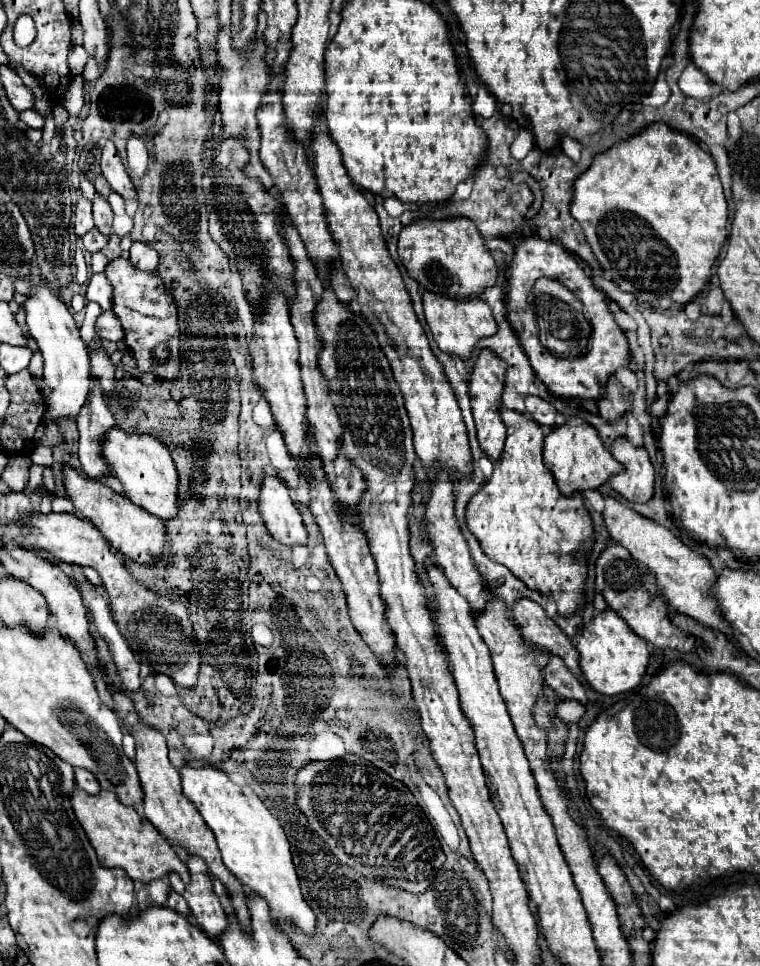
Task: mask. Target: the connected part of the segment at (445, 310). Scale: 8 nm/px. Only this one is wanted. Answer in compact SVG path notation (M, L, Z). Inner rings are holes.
M423 291L423 309L425 309L425 321L433 333L435 343L445 353L457 355L461 359L467 359L477 343L477 339L485 335L493 335L497 331L497 323L491 315L491 307L481 297L467 297L467 299L453 299L447 295L437 295L431 291Z

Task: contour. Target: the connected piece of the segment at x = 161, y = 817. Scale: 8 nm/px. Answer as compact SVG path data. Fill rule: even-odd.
M109 685L109 691L113 695L113 701L115 701L115 711L121 715L121 719L129 725L129 733L135 737L137 741L137 757L135 757L135 767L139 771L139 779L141 779L141 785L143 785L143 791L145 791L145 817L157 827L157 831L167 837L173 845L181 847L183 853L187 855L197 855L201 857L207 867L209 867L209 873L213 879L219 879L227 893L229 893L229 899L231 899L231 905L235 909L235 917L237 917L237 923L241 929L251 929L251 915L249 915L249 907L247 907L247 895L245 891L241 889L241 883L229 873L229 869L225 869L223 861L221 861L221 853L217 849L217 843L215 843L215 837L211 833L211 829L207 829L205 821L199 817L197 809L193 807L193 803L183 795L183 789L181 789L181 775L179 771L169 763L167 759L167 745L165 745L165 737L143 725L135 713L135 707L131 703L131 699L127 695L123 695L121 691L115 691L111 685Z

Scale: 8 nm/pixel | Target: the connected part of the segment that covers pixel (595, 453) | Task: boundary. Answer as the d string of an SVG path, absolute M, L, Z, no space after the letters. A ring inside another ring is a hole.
M579 415L567 417L565 423L551 427L551 431L545 435L543 457L553 475L557 477L557 485L561 485L563 493L599 489L613 473L621 473L621 463L605 449L597 429L585 423Z

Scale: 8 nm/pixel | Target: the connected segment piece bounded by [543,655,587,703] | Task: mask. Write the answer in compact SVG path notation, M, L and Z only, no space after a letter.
M549 655L549 663L547 663L543 675L545 675L545 683L547 683L549 687L553 687L559 697L577 699L577 701L581 701L581 703L587 703L585 689L583 689L581 683L575 679L575 675L565 667L565 663L563 663L561 657Z

